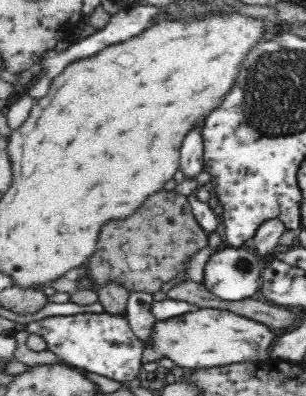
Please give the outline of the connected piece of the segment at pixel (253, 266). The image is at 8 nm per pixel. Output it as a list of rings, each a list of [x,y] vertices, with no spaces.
[[[231,246],[214,251],[208,258],[202,283],[220,299],[241,301],[257,293],[262,268],[258,253]]]

